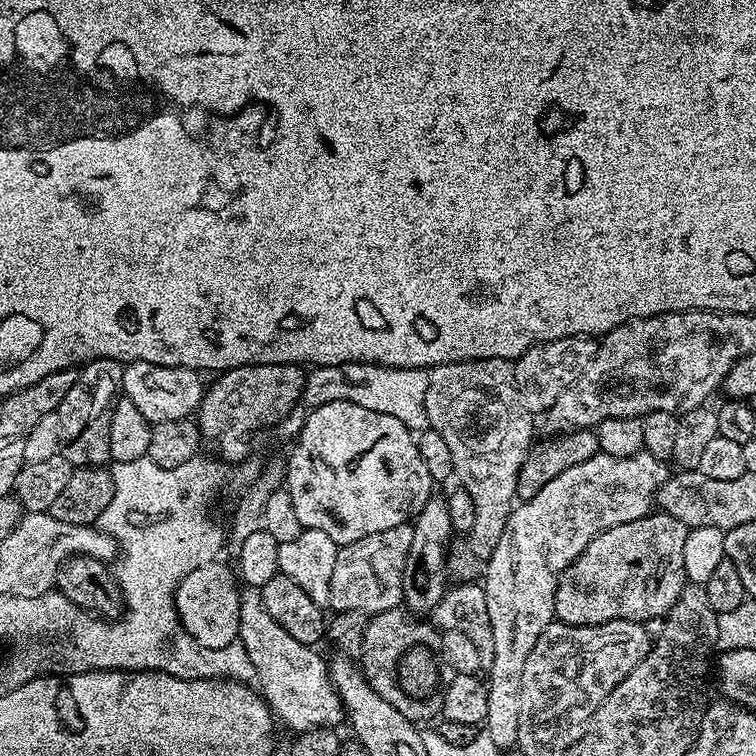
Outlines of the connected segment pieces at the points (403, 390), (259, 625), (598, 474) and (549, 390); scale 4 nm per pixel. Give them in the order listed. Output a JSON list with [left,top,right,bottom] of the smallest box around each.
[[302,363,428,430],[238,587,346,734],[482,451,670,750],[514,336,597,414]]

